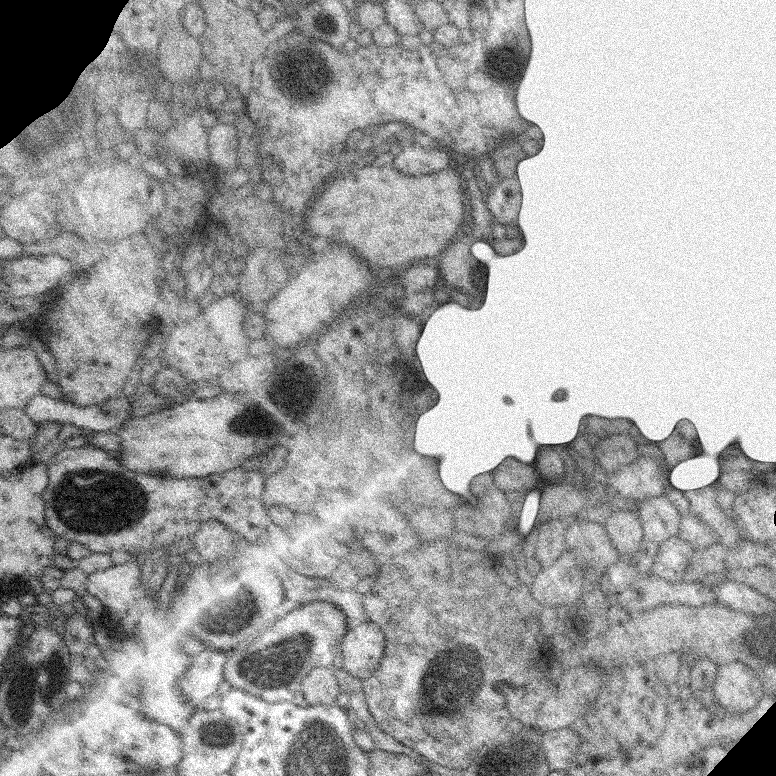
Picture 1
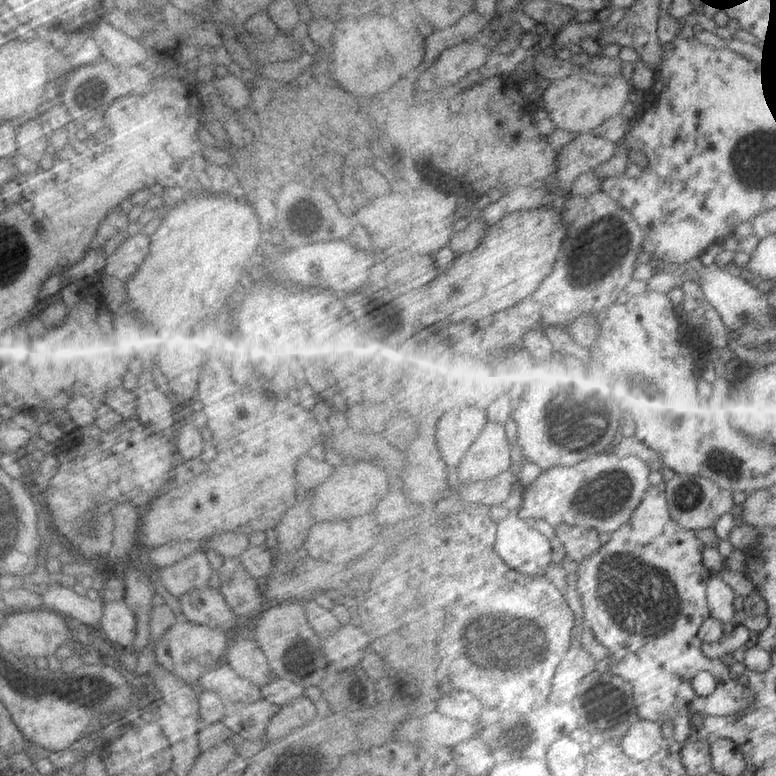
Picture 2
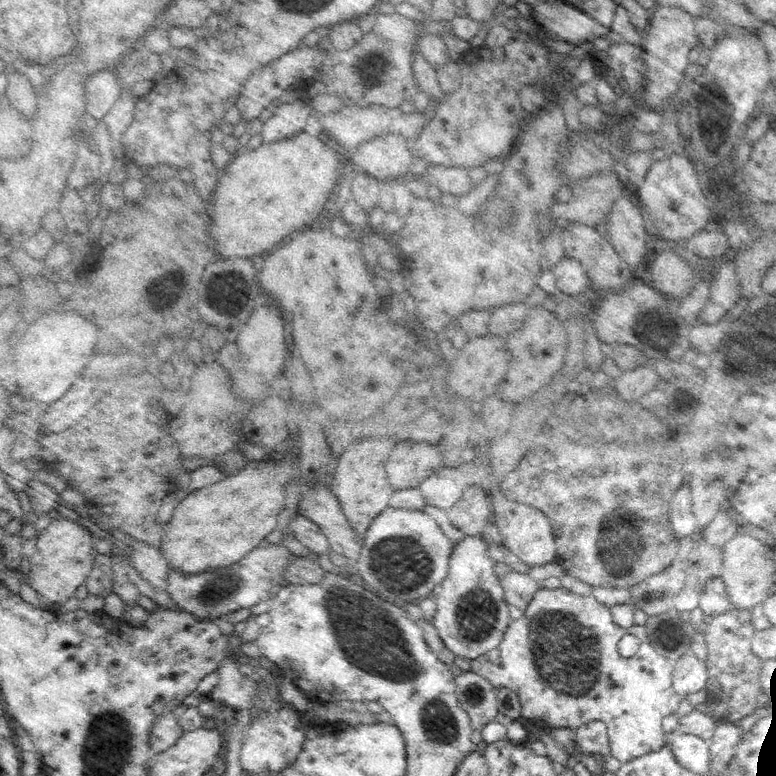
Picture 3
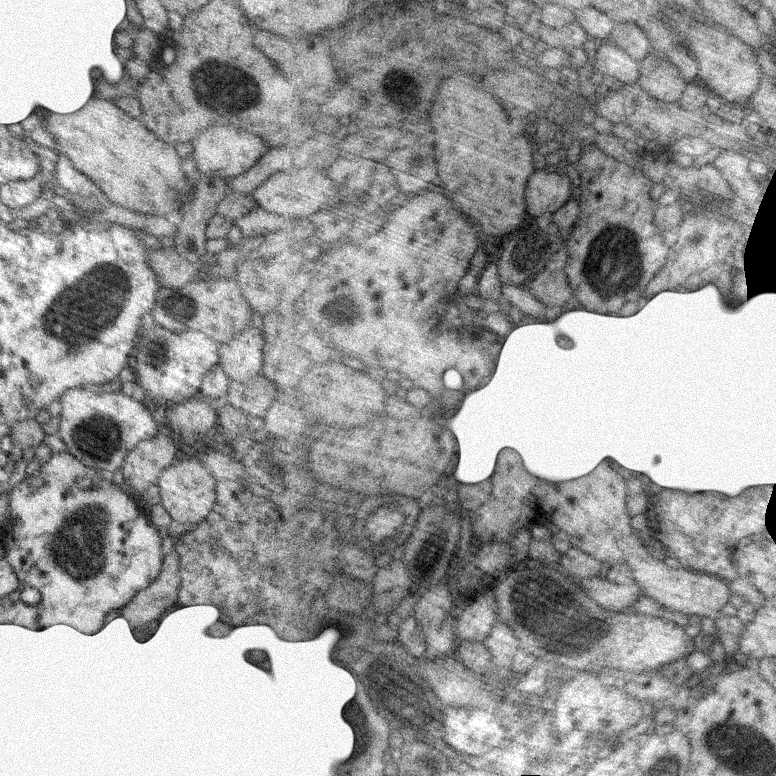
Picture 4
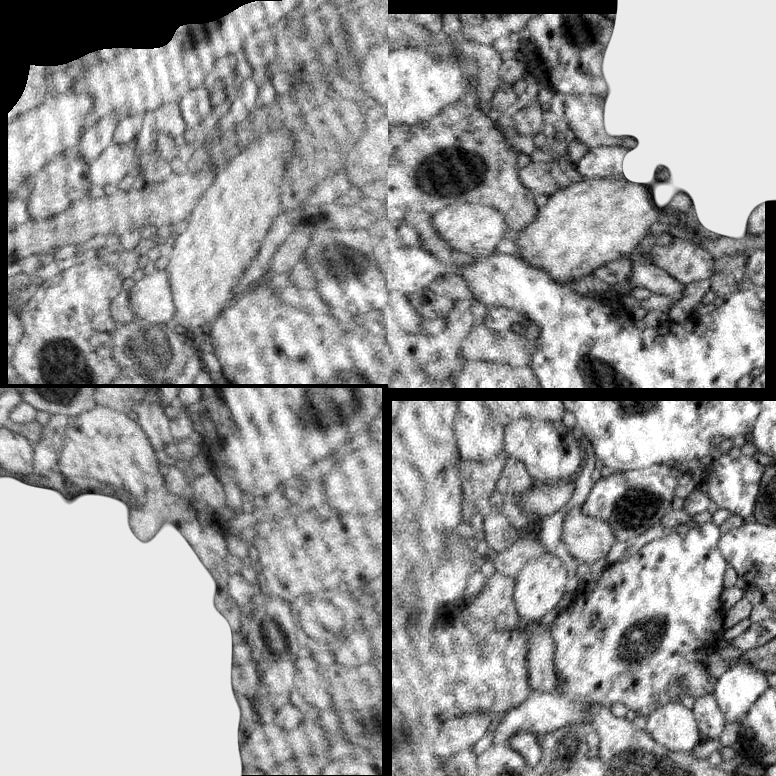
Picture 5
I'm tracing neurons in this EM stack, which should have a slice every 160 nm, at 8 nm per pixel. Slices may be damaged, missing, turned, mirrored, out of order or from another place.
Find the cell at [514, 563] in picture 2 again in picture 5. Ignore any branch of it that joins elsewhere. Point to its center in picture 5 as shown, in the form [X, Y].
[542, 585]

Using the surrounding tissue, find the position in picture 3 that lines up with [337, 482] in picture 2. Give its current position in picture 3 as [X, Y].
[485, 347]

